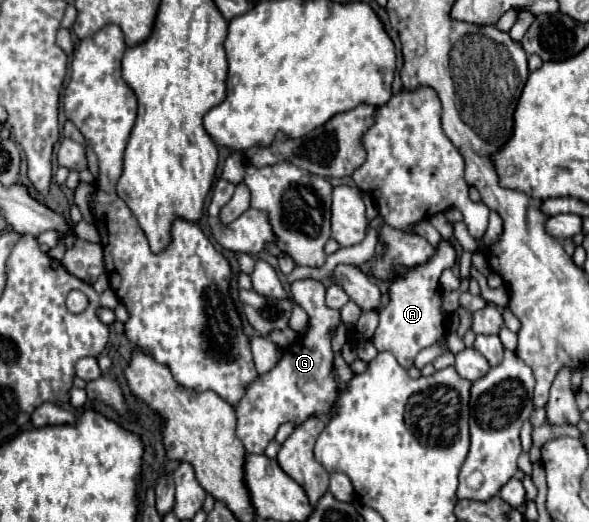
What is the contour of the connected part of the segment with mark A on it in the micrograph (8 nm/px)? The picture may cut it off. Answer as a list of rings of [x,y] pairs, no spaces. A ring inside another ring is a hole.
[[[441,241],[437,247],[437,253],[423,265],[415,269],[399,269],[397,277],[393,279],[389,287],[391,301],[387,307],[379,311],[379,327],[375,329],[371,343],[377,351],[389,351],[395,355],[401,367],[409,369],[413,365],[415,355],[439,341],[445,335],[447,315],[441,311],[441,289],[439,289],[439,277],[443,269],[449,269],[455,265],[455,249],[449,245],[449,241]]]

